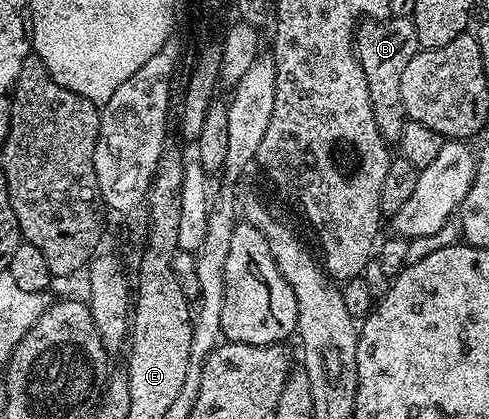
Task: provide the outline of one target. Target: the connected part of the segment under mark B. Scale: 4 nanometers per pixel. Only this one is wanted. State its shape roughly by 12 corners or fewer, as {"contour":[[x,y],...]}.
{"contour":[[414,19],[356,27],[377,130],[398,141],[408,121],[401,74],[420,50]]}

